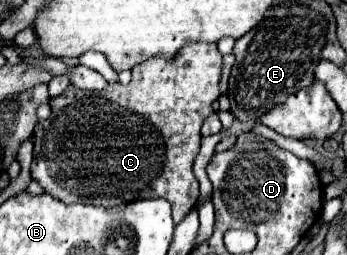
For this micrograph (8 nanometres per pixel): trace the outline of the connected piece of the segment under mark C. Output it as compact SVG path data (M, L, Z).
M190 42L186 44L180 54L166 62L162 58L152 58L152 60L146 60L138 66L132 68L132 82L128 86L124 84L108 84L108 88L100 90L100 92L84 92L84 90L78 90L74 86L68 86L64 90L64 94L56 96L54 100L50 100L50 106L52 106L52 116L48 120L40 120L34 128L34 136L32 136L32 142L34 142L34 160L32 160L32 178L36 182L40 182L40 186L56 196L60 202L64 204L94 204L94 206L104 206L104 208L112 208L112 206L120 206L120 204L128 204L132 200L140 200L140 198L166 198L170 204L172 204L172 218L174 218L174 224L180 224L182 218L196 206L198 202L198 196L200 196L200 190L198 190L198 180L192 172L192 164L194 164L194 158L200 150L200 126L204 122L204 118L208 118L214 110L212 110L212 102L218 100L218 82L220 82L220 72L222 72L222 54L218 52L216 44L206 44L206 42Z

